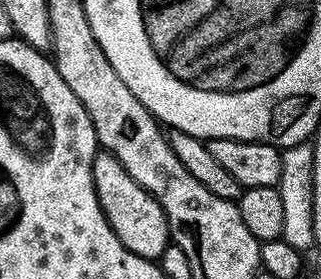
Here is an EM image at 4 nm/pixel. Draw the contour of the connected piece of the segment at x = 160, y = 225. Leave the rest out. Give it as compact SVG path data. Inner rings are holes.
M100 151L92 163L92 183L96 187L96 199L120 243L132 251L132 255L140 255L144 259L157 262L162 252L171 245L170 224L156 199L128 171L124 171L124 163L116 159L116 155Z

